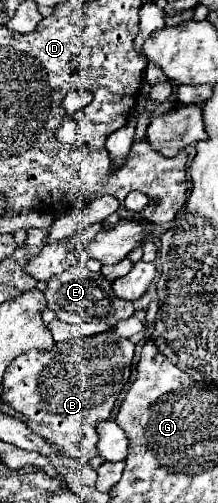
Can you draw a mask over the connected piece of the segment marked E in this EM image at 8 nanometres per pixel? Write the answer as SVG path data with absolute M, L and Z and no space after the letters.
M78 263L60 275L54 275L44 289L44 297L48 303L48 309L56 313L56 317L64 323L86 323L86 321L98 321L108 327L116 327L118 321L124 321L132 317L134 305L132 301L122 301L114 297L112 281L106 281L102 273L92 273L86 269L84 263Z

